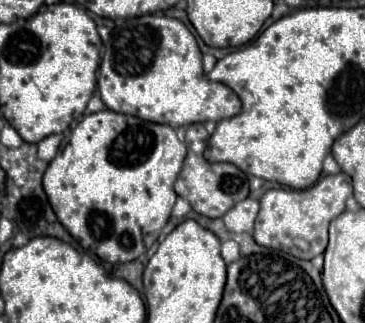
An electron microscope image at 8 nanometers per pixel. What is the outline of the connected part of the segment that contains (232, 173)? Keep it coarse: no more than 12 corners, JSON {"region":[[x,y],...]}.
{"region":[[187,126],[174,190],[197,214],[221,218],[249,194],[235,164],[209,164],[209,132]]}

